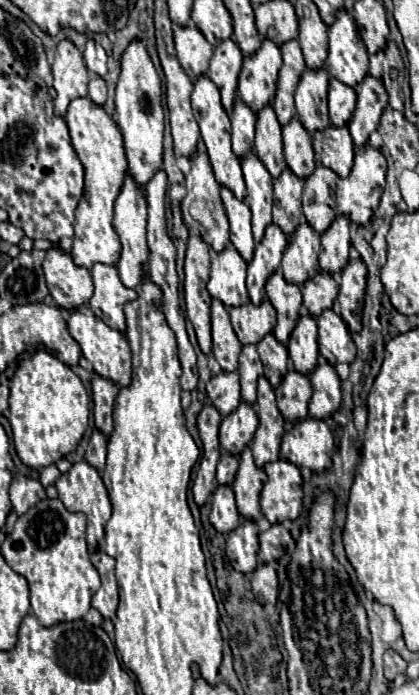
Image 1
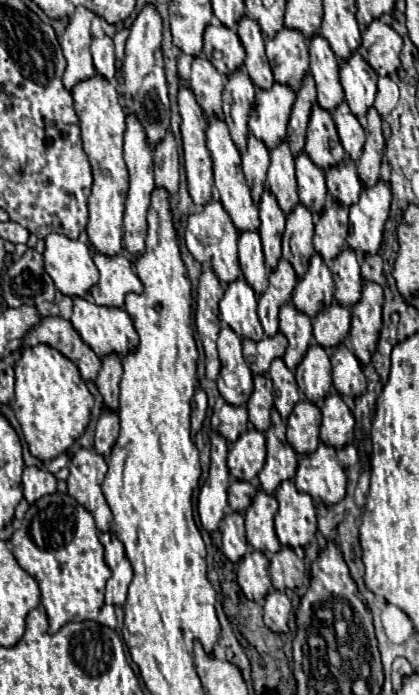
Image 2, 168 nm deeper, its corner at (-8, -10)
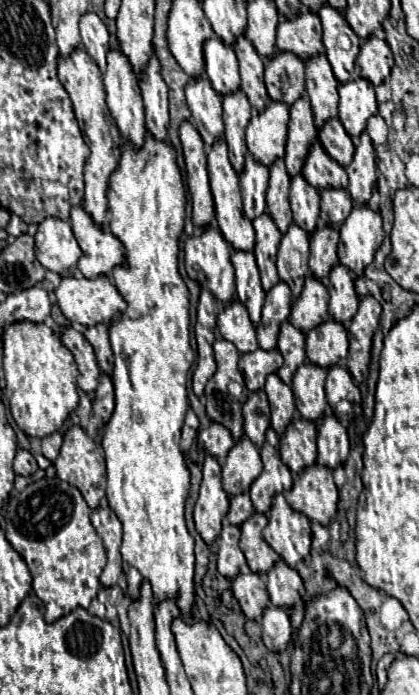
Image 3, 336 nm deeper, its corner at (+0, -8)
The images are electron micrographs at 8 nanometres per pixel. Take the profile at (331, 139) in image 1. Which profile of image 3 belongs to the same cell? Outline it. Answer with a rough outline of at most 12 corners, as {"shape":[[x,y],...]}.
{"shape":[[322,189],[322,223],[338,227],[352,211],[346,189]]}

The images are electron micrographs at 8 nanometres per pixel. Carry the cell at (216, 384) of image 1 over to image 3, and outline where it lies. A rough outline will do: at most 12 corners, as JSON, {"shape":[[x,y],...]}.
{"shape":[[212,421],[200,433],[200,445],[214,457],[224,457],[234,445],[232,433]]}

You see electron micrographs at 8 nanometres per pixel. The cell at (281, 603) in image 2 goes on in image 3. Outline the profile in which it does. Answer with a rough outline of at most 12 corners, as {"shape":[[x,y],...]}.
{"shape":[[266,607],[258,623],[270,651],[284,651],[292,627],[284,609]]}

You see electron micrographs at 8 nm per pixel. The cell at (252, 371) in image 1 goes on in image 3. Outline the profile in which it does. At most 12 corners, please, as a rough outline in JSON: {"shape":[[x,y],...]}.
{"shape":[[248,393],[242,407],[246,437],[262,447],[270,427],[268,397]]}

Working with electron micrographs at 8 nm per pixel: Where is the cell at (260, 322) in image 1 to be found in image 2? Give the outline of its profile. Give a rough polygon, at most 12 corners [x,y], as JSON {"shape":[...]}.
{"shape":[[282,333],[260,343],[244,339],[244,359],[254,375],[268,373],[284,357]]}

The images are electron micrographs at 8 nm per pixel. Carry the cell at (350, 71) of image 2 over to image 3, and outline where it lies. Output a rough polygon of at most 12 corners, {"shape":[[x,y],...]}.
{"shape":[[368,79],[338,85],[340,121],[354,137],[378,113]]}

